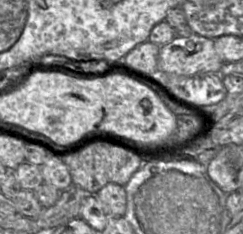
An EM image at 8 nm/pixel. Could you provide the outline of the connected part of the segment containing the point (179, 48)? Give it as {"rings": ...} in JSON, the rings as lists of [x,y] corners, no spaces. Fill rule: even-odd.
{"rings":[[[195,34],[189,37],[175,36],[169,43],[160,46],[158,56],[158,69],[176,75],[219,74],[223,63],[214,40]]]}

